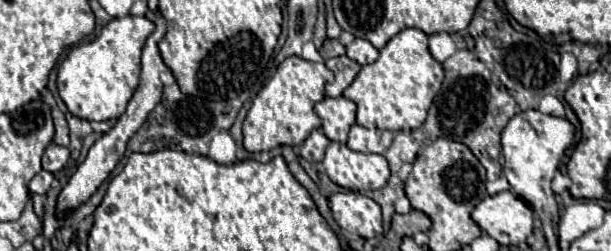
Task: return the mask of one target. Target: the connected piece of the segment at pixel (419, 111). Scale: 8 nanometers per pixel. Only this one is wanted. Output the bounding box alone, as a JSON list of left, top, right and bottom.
[343,29,443,131]

